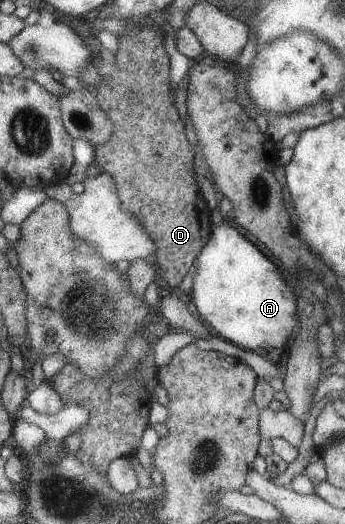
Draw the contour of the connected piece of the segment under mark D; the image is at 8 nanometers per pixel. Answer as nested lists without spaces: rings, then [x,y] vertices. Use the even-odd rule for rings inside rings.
[[[153,25],[131,29],[124,37],[117,37],[118,50],[114,53],[115,62],[106,68],[103,80],[98,86],[89,89],[96,97],[100,108],[112,121],[112,132],[104,144],[93,147],[94,164],[99,171],[108,173],[116,183],[116,192],[122,208],[129,210],[144,227],[148,236],[156,245],[155,268],[156,280],[169,287],[177,287],[193,260],[206,244],[212,223],[210,209],[199,193],[193,166],[191,165],[191,143],[185,139],[186,129],[171,103],[169,89],[169,63],[161,45],[161,27]]]

